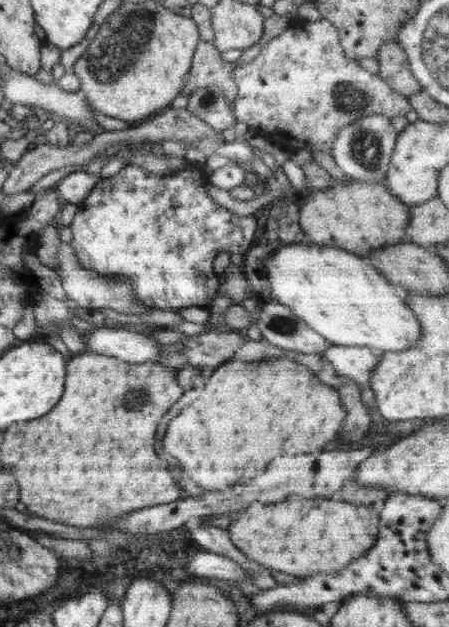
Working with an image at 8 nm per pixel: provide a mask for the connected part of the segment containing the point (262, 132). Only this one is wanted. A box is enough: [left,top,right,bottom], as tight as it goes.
[231,18,412,153]

